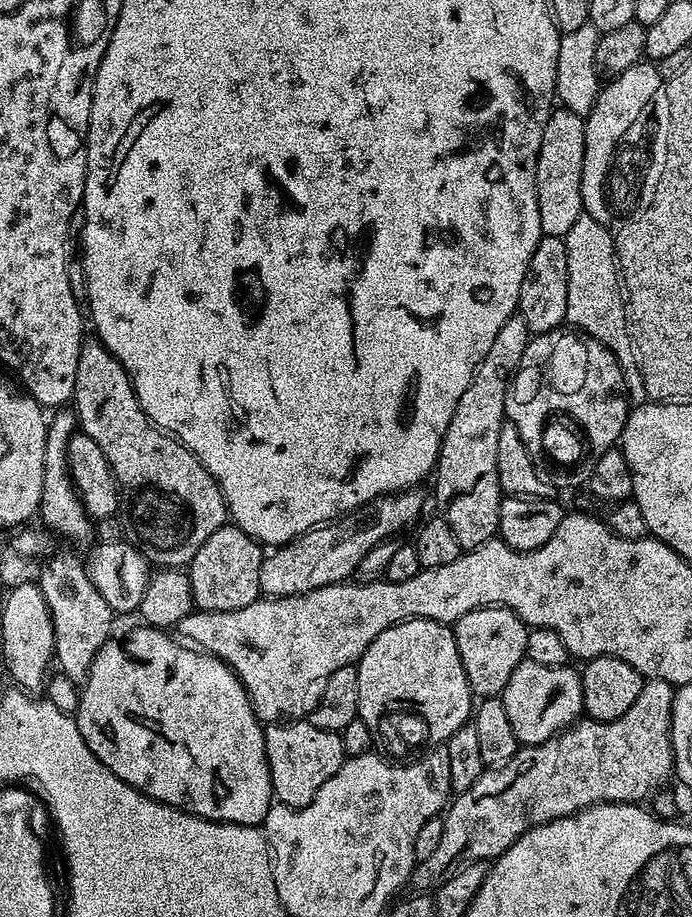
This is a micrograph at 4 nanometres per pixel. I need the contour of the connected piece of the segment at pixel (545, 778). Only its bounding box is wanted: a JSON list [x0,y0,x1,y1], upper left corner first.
[410,679,676,890]

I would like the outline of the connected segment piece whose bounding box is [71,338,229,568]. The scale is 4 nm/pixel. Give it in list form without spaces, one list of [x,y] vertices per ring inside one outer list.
[[[95,338],[85,339],[78,354],[78,374],[74,374],[74,394],[71,398],[79,431],[86,433],[106,454],[106,462],[116,475],[120,489],[118,519],[124,526],[124,540],[133,544],[149,562],[160,568],[184,568],[194,554],[202,550],[202,542],[214,534],[229,519],[224,491],[202,466],[202,462],[182,441],[152,422],[142,410],[132,389],[132,379],[121,364]]]

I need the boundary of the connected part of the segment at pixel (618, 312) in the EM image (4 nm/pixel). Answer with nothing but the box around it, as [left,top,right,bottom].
[562,214,646,405]

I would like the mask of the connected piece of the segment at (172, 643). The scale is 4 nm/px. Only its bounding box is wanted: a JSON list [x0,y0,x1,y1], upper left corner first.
[74,627,274,825]

